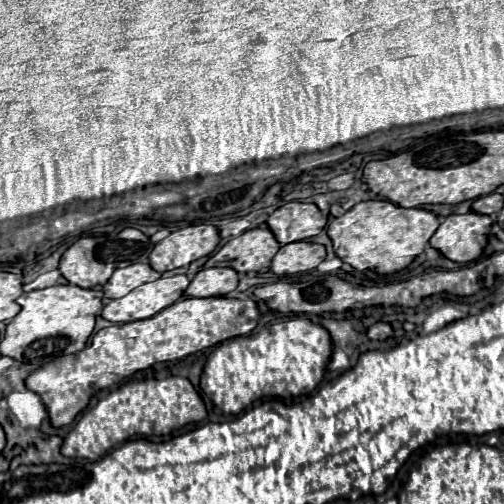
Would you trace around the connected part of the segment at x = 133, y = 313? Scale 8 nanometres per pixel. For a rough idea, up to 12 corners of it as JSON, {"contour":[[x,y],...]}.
{"contour":[[159,277],[109,301],[111,323],[149,319],[179,301],[190,280]]}

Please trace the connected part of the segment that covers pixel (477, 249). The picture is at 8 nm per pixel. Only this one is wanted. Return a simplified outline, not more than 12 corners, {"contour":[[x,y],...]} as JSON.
{"contour":[[481,213],[449,215],[431,247],[455,263],[477,261],[491,231]]}

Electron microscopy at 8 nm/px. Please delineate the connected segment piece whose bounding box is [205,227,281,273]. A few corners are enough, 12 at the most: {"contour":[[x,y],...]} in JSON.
{"contour":[[257,227],[225,243],[205,267],[261,271],[279,247]]}

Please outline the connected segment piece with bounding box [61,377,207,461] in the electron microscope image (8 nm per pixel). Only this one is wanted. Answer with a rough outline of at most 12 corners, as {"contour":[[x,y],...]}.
{"contour":[[183,377],[132,378],[71,429],[65,457],[97,461],[169,437],[207,409]]}

